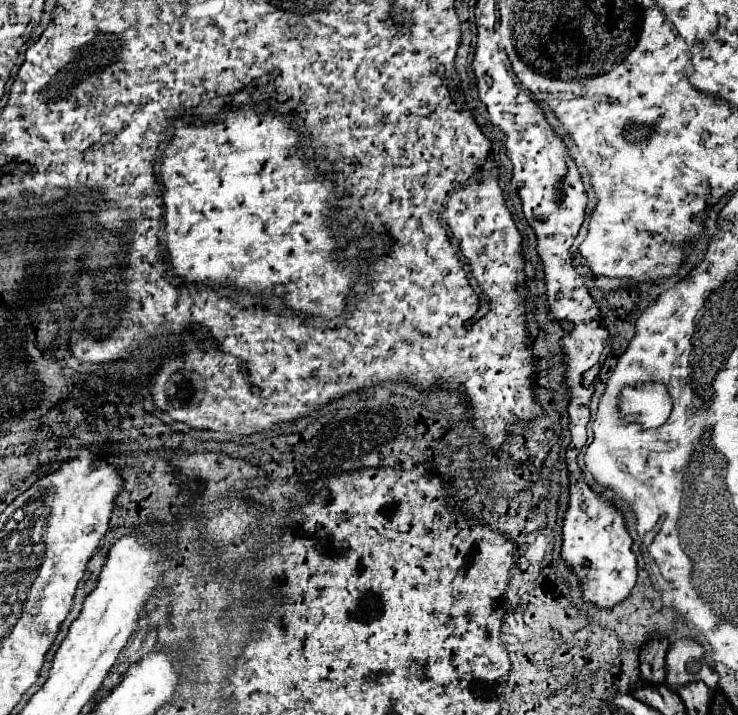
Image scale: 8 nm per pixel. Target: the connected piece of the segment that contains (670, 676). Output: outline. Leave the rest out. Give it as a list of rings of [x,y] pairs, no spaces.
[[[680,640],[672,644],[666,654],[666,686],[678,690],[690,682],[704,682],[716,688],[718,674],[702,660],[704,648],[694,640]]]

